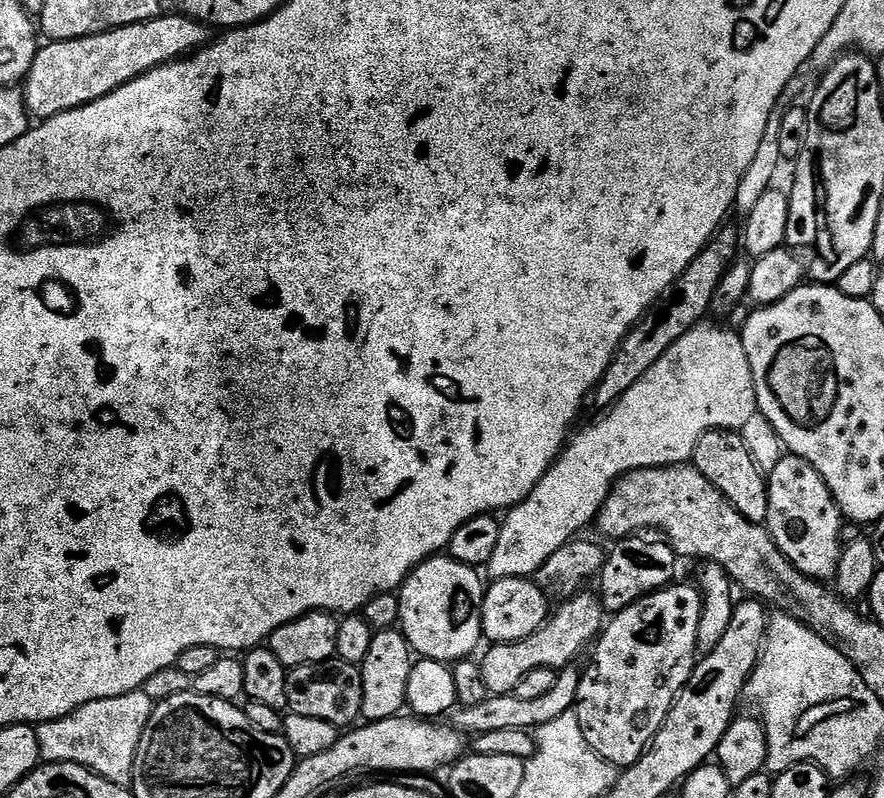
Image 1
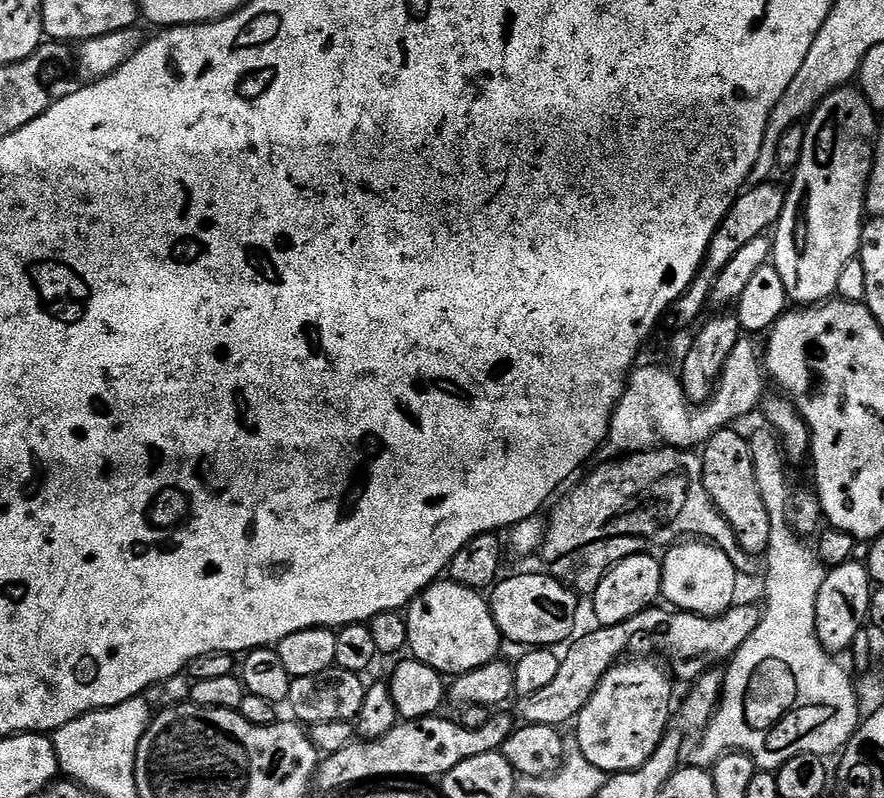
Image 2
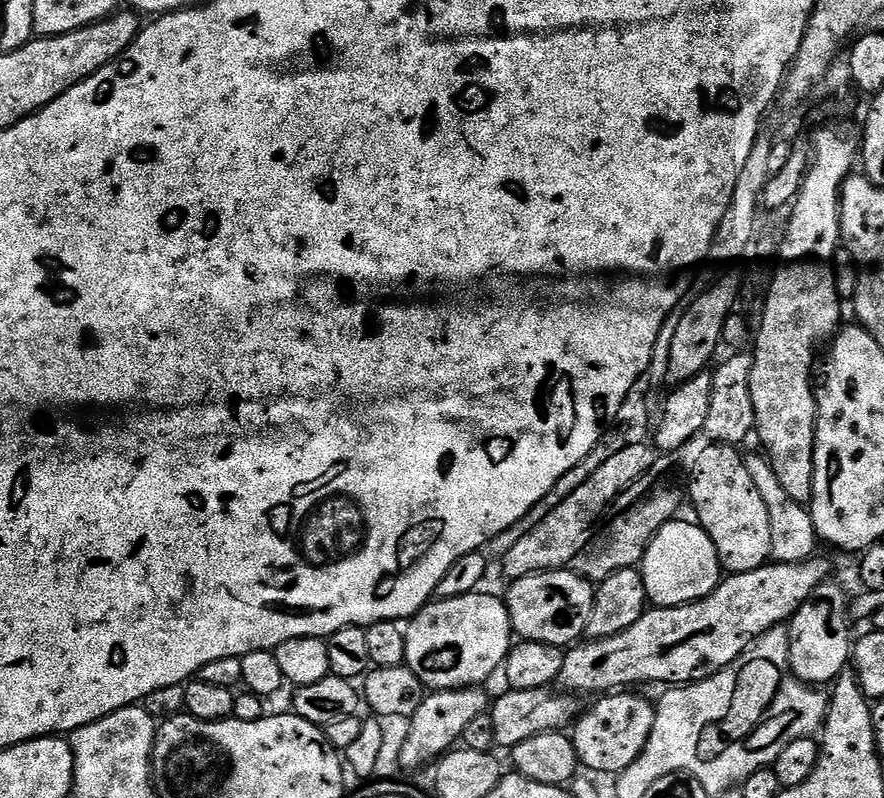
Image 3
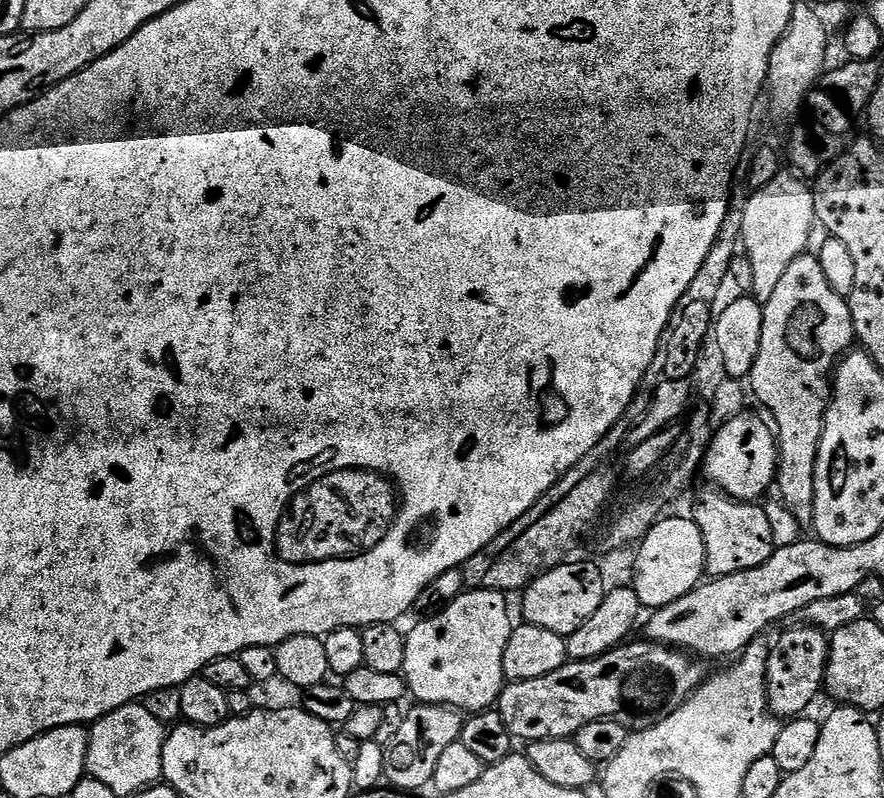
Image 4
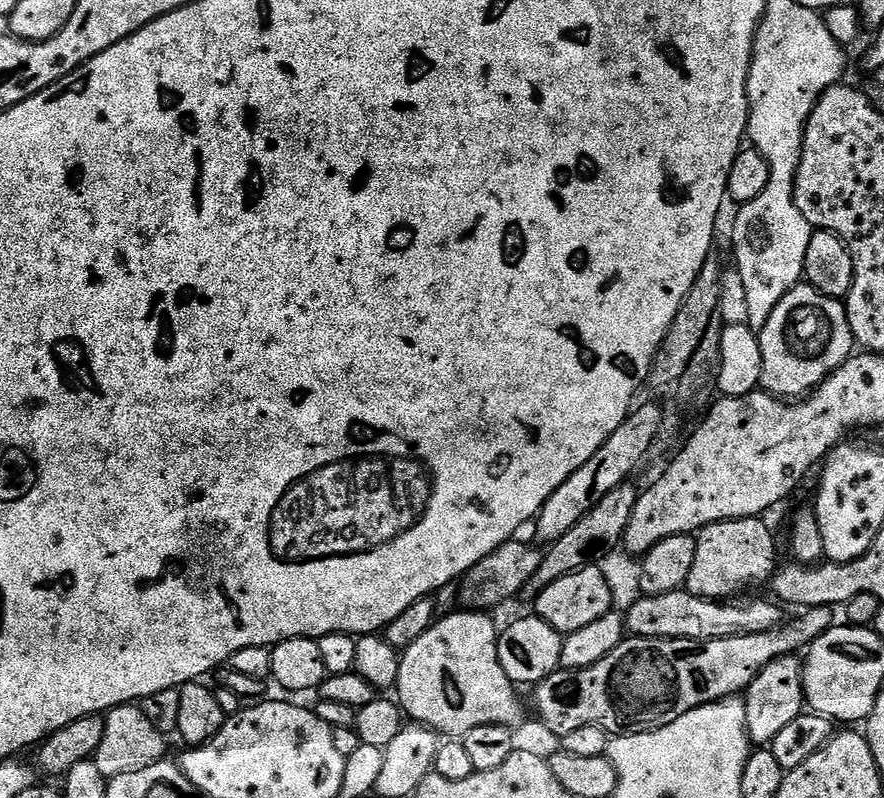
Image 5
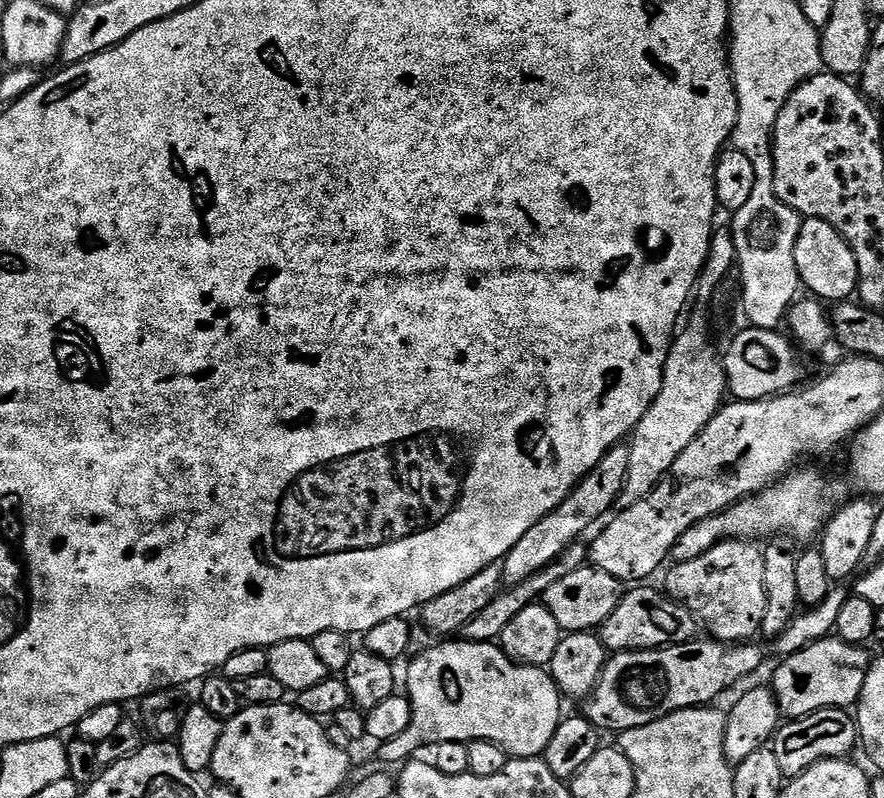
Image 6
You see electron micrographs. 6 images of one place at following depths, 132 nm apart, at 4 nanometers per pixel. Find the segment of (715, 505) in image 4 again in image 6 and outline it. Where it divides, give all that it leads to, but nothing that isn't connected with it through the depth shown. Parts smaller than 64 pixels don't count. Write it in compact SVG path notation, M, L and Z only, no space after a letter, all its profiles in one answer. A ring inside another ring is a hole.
M723 540L698 558L681 560L667 569L663 591L695 614L709 637L721 644L752 642L761 635L766 618L764 548L750 540Z

